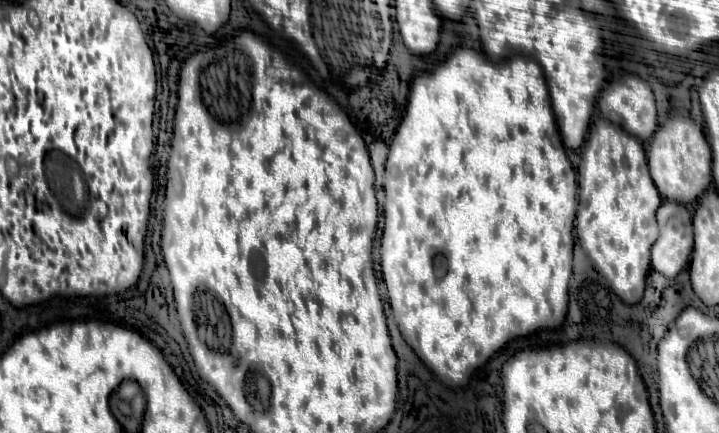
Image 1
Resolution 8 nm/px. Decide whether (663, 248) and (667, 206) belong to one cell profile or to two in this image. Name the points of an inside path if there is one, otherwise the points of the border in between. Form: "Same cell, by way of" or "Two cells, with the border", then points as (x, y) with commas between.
Same cell, by way of (664, 230)

